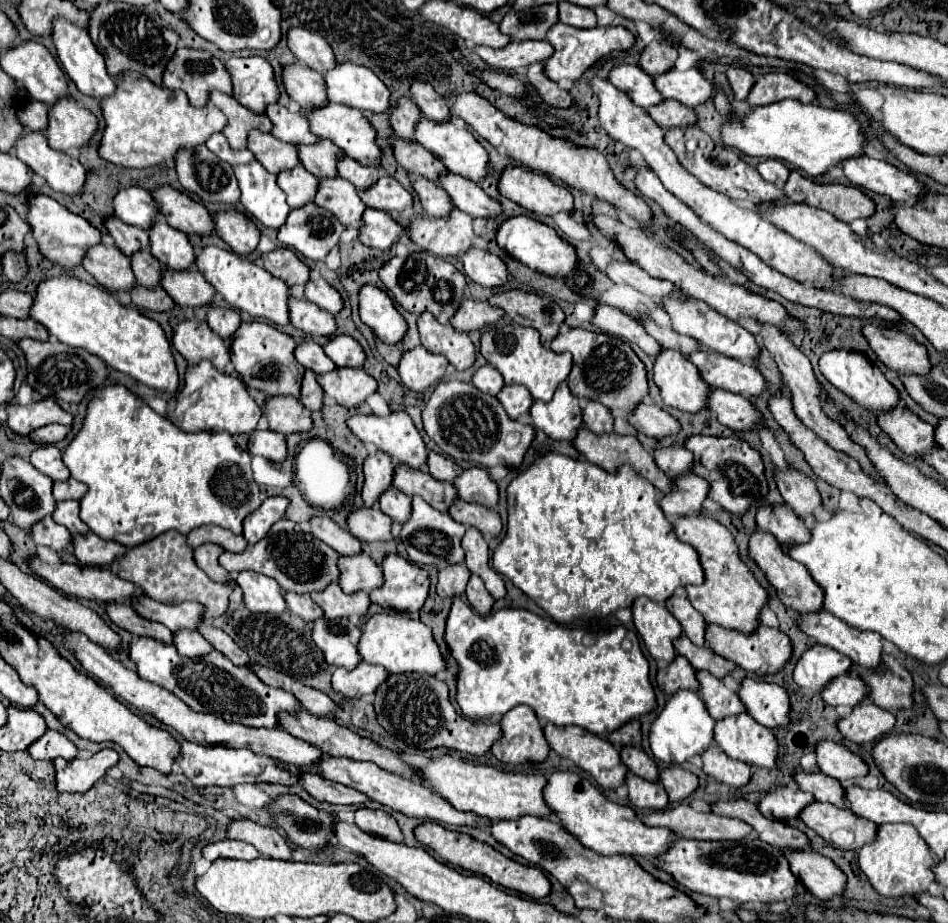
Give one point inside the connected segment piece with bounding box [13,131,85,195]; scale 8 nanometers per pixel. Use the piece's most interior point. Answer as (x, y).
(63, 173)

